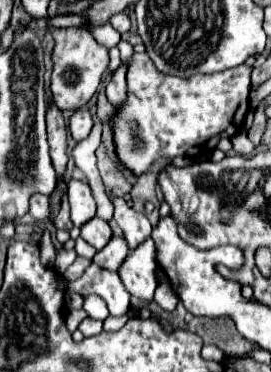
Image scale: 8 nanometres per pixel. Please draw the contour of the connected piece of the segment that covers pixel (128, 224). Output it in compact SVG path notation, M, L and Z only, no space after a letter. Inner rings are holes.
M117 198L113 202L113 206L115 206L115 220L121 226L123 236L127 238L131 250L139 242L143 242L143 238L151 236L151 224L149 224L149 220L147 220L145 214L139 214L133 208L129 208L123 198Z

